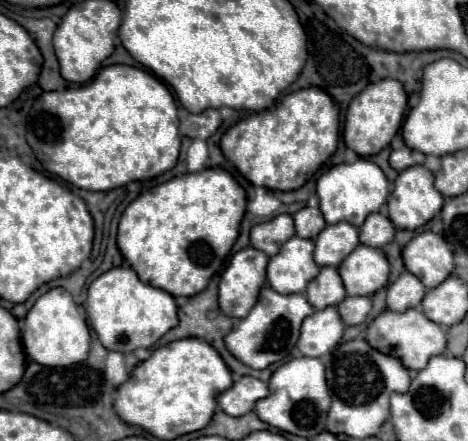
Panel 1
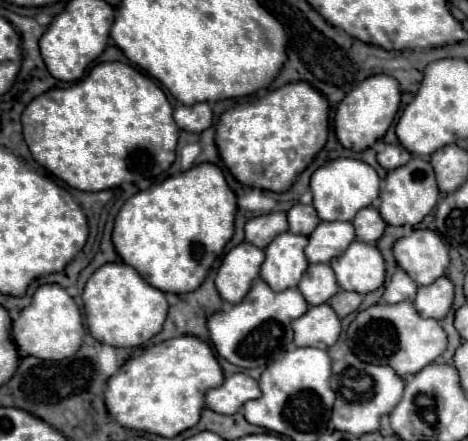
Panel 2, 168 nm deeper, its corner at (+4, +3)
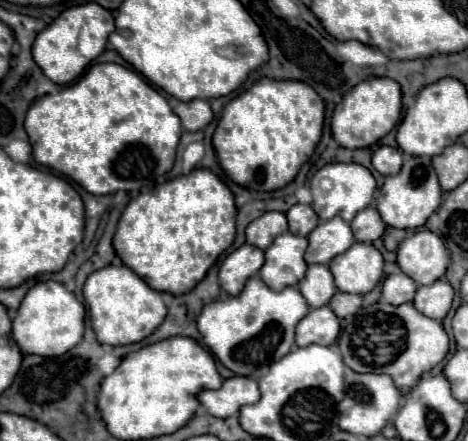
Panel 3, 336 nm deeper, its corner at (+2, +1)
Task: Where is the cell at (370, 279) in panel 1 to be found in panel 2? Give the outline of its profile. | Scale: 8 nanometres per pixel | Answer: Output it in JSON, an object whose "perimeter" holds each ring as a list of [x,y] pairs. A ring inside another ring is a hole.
{"perimeter":[[[354,240],[352,246],[330,262],[342,290],[368,294],[384,284],[384,258],[374,244]]]}

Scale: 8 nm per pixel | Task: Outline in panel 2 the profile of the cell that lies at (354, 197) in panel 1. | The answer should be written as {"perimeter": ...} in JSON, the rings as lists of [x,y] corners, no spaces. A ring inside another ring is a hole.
{"perimeter":[[[338,158],[326,166],[320,166],[312,174],[310,190],[314,194],[314,206],[322,220],[352,220],[358,210],[372,206],[380,196],[380,178],[376,170],[354,158]]]}

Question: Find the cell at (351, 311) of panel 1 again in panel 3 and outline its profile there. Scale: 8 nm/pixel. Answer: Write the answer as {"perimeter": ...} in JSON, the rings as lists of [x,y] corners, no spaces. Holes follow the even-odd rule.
{"perimeter":[[[336,292],[328,304],[338,318],[352,316],[354,312],[360,310],[362,306],[362,296],[360,294],[346,294],[346,292]]]}

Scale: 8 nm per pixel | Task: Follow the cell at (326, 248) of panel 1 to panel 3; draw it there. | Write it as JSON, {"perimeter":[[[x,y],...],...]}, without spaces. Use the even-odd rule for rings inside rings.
{"perimeter":[[[340,216],[320,222],[314,232],[310,232],[308,240],[310,244],[304,254],[308,264],[328,264],[334,256],[344,254],[354,244],[350,224]]]}

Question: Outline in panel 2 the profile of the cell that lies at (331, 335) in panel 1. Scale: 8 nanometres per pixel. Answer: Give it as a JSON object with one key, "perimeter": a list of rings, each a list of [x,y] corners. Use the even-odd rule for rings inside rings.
{"perimeter":[[[328,304],[310,306],[304,316],[292,322],[292,328],[296,346],[316,346],[326,350],[340,336],[340,318]]]}

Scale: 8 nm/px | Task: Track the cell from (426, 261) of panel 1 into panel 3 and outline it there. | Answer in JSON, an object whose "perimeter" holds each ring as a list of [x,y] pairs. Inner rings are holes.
{"perimeter":[[[418,230],[398,246],[398,266],[418,286],[432,284],[446,274],[450,256],[442,240],[430,230]]]}

